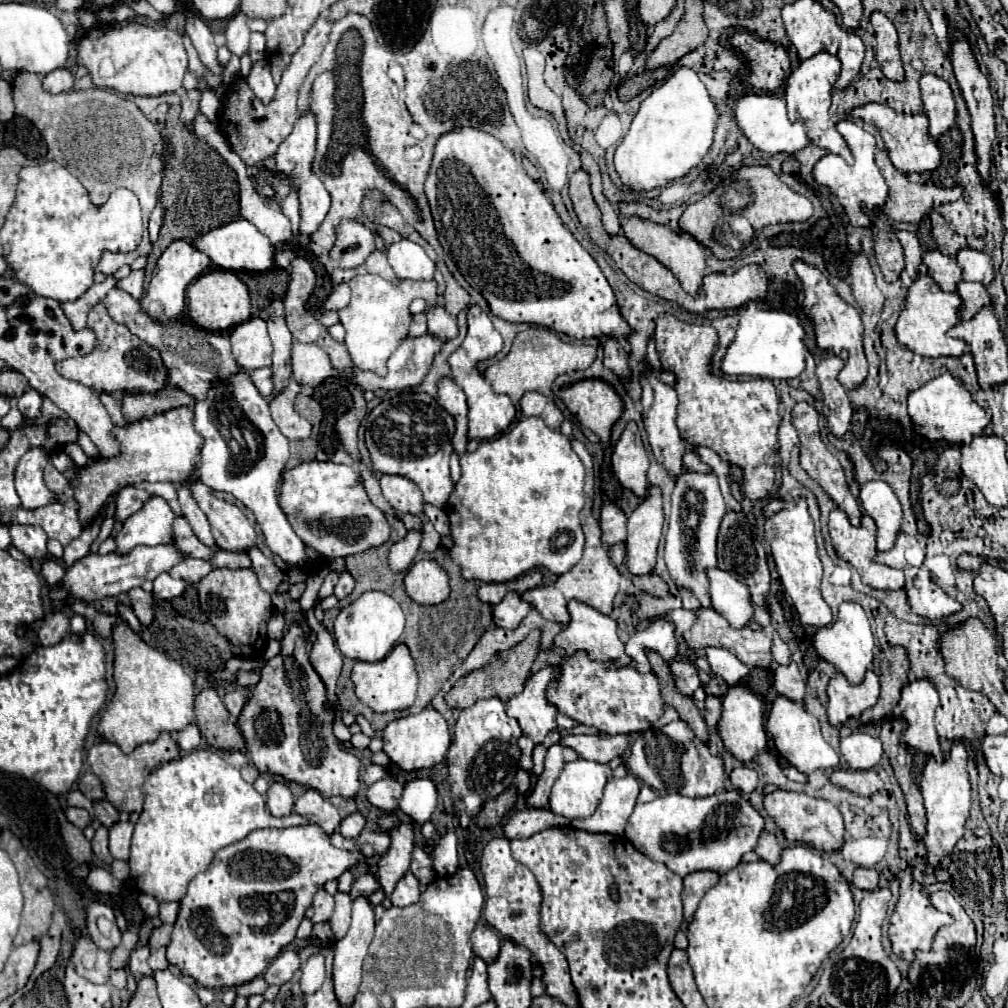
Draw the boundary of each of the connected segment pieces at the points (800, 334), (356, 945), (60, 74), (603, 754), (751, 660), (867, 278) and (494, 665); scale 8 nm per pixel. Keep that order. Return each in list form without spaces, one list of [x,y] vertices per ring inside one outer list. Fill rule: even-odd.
[[[761,300],[749,302],[739,320],[733,344],[721,362],[721,370],[729,376],[759,376],[771,380],[791,380],[805,370],[805,324],[787,310],[767,310]]]
[[[357,896],[352,901],[351,928],[345,934],[345,938],[337,940],[333,950],[335,950],[335,962],[333,962],[333,982],[335,982],[335,994],[343,1006],[351,1006],[353,998],[359,990],[361,984],[361,974],[363,974],[363,960],[367,956],[367,948],[373,940],[375,934],[375,910],[369,902],[367,896]]]
[[[59,68],[59,70],[43,76],[43,88],[51,94],[69,92],[69,90],[73,90],[73,84],[75,84],[75,76],[65,68]]]
[[[565,734],[559,744],[565,744],[573,748],[579,758],[585,760],[595,760],[595,762],[611,762],[615,756],[621,756],[623,750],[627,748],[629,738],[627,736],[585,736],[585,734]]]
[[[699,608],[697,612],[689,612],[689,610],[673,610],[665,616],[669,622],[675,624],[677,634],[685,638],[685,642],[691,648],[707,648],[707,646],[721,646],[727,648],[729,652],[733,652],[743,664],[747,664],[749,668],[767,668],[773,662],[773,654],[771,654],[771,638],[765,632],[755,632],[751,628],[741,628],[735,630],[729,626],[729,622],[719,616],[715,610],[705,610]]]
[[[863,252],[851,260],[849,274],[851,274],[851,288],[853,288],[853,294],[855,294],[855,300],[861,312],[865,314],[881,312],[885,298],[875,284],[875,276],[873,276],[869,258]]]
[[[533,630],[533,632],[529,632],[529,636],[521,644],[517,644],[517,646],[505,650],[505,652],[499,652],[497,656],[493,656],[493,660],[489,660],[489,664],[485,664],[485,668],[473,670],[467,676],[463,676],[461,680],[457,680],[455,686],[445,694],[447,706],[451,706],[451,708],[467,708],[473,702],[477,702],[479,698],[495,696],[501,702],[507,702],[513,696],[519,696],[523,692],[523,686],[525,686],[527,678],[531,676],[531,666],[533,666],[533,660],[537,658],[539,644],[541,644],[541,630]]]

